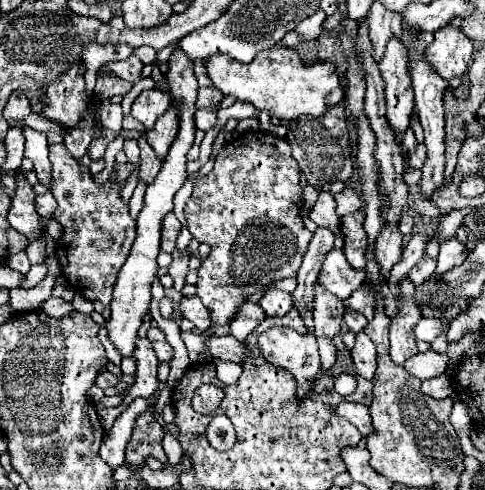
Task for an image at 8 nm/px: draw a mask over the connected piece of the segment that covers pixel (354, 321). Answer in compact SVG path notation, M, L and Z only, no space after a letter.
M347 311L345 313L345 325L349 327L349 331L353 331L357 335L357 333L361 333L365 329L367 319L361 313L357 313L357 311Z

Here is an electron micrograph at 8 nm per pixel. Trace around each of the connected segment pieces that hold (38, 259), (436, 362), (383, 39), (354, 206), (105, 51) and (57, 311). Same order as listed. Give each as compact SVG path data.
M37 239L37 241L31 241L29 247L27 247L27 257L29 261L35 265L35 263L43 263L45 258L45 241Z
M429 349L427 353L417 353L405 361L405 369L409 375L425 381L445 373L445 355Z
M373 1L367 21L369 21L369 37L371 37L371 43L375 49L375 61L379 61L383 57L387 41L393 35L401 35L403 17L401 17L401 13L389 11L387 7L379 5L379 1Z
M345 187L341 193L335 193L335 203L337 203L337 215L339 217L343 217L347 213L355 213L363 207L361 197L349 187Z
M89 43L83 47L83 61L85 61L85 83L86 91L90 97L94 95L95 79L99 67L103 67L109 61L117 59L127 59L133 53L133 47L129 45L99 45L99 43Z
M49 297L43 305L41 305L41 311L51 315L51 317L61 317L61 315L71 315L75 309L71 305L71 301L63 301L63 299L57 299L57 297Z

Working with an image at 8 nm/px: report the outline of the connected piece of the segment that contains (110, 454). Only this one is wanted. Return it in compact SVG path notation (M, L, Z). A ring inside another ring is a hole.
M137 397L133 399L125 411L115 419L113 427L109 429L109 433L105 435L103 439L103 445L101 445L101 457L103 461L107 461L113 469L117 469L119 465L123 465L125 461L125 445L127 441L131 439L131 429L133 429L133 423L137 421L139 415L143 415L143 411L147 411L147 405L149 401Z

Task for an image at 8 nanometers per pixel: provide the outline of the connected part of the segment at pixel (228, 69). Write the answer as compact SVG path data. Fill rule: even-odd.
M277 45L275 59L267 53L259 53L251 63L243 65L227 55L209 57L205 63L207 75L211 77L213 85L223 95L233 95L237 101L251 103L257 111L269 111L271 117L277 119L295 119L299 115L323 115L329 107L337 105L343 99L343 87L339 85L339 77L333 63L315 63L305 65L301 63L297 51Z

